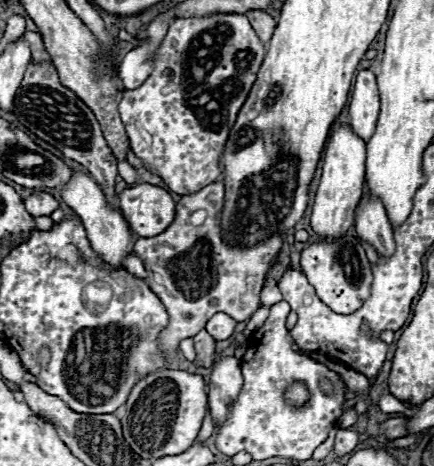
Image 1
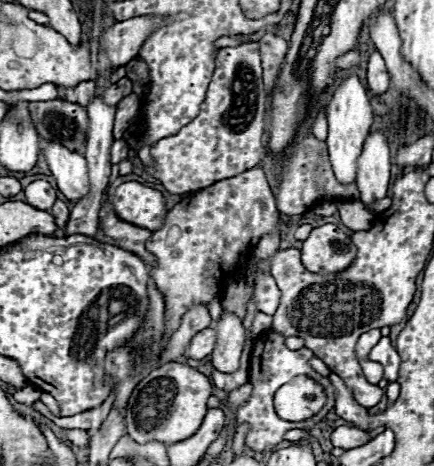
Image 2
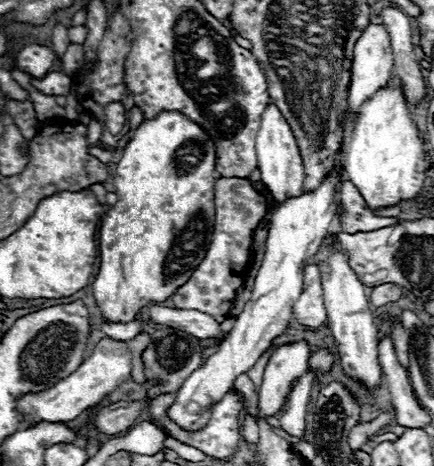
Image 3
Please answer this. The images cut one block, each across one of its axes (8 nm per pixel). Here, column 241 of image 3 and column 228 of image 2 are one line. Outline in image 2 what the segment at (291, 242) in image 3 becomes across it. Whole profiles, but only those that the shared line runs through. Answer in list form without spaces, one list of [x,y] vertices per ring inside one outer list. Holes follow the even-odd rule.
[[[224,312],[224,318],[214,324],[216,328],[216,348],[210,356],[216,370],[224,374],[234,374],[240,366],[240,354],[244,346],[244,326],[234,314]]]

